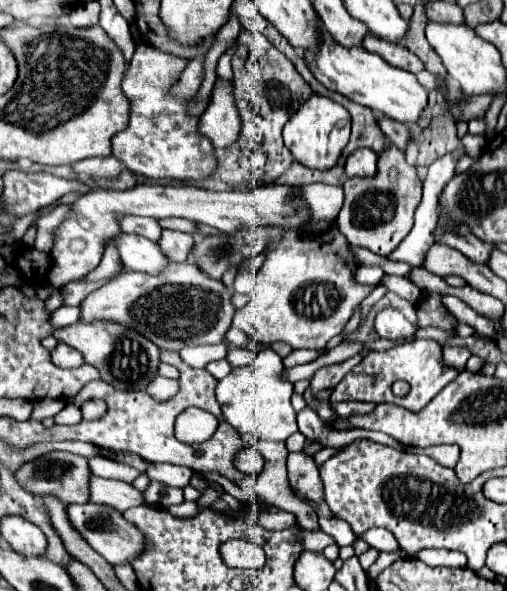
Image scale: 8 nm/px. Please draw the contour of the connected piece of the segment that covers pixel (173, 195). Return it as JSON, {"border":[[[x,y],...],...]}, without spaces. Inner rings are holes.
{"border":[[[139,185],[133,187],[131,191],[93,189],[71,205],[65,221],[53,233],[53,249],[51,249],[53,261],[49,269],[49,283],[53,287],[61,287],[93,271],[105,253],[107,241],[119,233],[117,215],[141,215],[153,219],[185,217],[197,223],[217,227],[219,231],[229,235],[243,227],[259,229],[269,225],[281,225],[299,229],[303,227],[303,223],[307,223],[311,211],[303,203],[303,199],[297,197],[297,191],[299,187],[291,185],[265,185],[265,187],[251,187],[247,191],[223,191],[223,193],[205,191],[197,187],[157,187],[157,185]]]}

